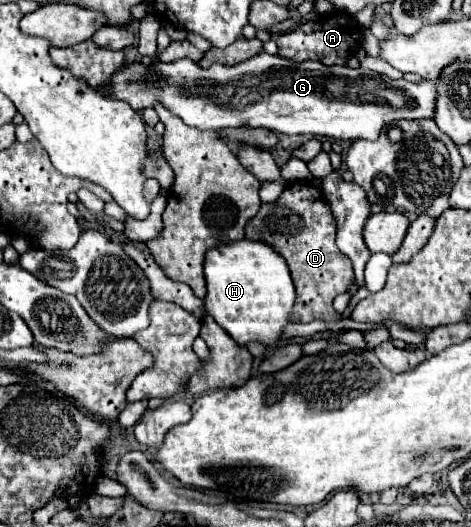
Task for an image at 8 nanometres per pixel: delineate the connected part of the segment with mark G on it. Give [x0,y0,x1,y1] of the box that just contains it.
[95,52,435,140]

